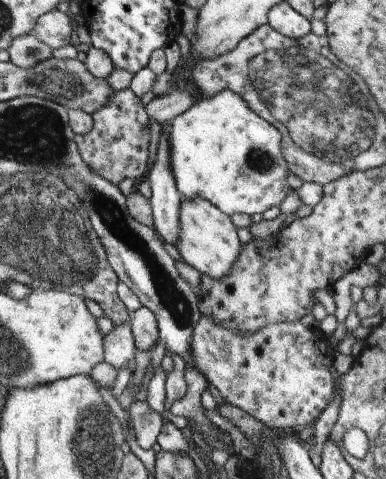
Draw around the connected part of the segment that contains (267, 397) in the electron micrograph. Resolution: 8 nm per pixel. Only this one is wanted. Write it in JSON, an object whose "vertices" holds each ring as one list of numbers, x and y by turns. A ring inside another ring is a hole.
{"vertices":[[201,315,191,337,194,368,212,384,227,403,262,422,269,429,295,431,313,425,335,393,332,353,326,335,318,328,305,328,299,321,275,323,261,327,253,335,240,335,216,325]]}

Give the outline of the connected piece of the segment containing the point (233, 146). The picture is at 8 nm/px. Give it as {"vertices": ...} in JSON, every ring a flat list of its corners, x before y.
{"vertices":[[225,89,211,97,198,98,183,114,173,118,169,123,168,143,170,169,181,196,191,200,204,198,223,214,261,214,271,206,278,206,292,190,285,179,288,168,280,147,280,132,259,118,232,90]]}

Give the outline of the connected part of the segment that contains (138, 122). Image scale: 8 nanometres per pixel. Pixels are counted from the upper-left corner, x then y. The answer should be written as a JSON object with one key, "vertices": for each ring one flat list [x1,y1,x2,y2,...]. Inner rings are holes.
{"vertices":[[129,89,114,91,108,103,90,117,91,130,74,136,78,153,89,168,114,185,124,178,143,178,146,171,149,126,146,112,133,92]]}

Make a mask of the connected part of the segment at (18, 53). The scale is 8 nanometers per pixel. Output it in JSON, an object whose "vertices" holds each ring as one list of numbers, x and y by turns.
{"vertices":[[31,32,13,39,6,51,9,54,10,61,15,66,30,70,37,63,51,58,51,50,52,48,50,46,42,43]]}

